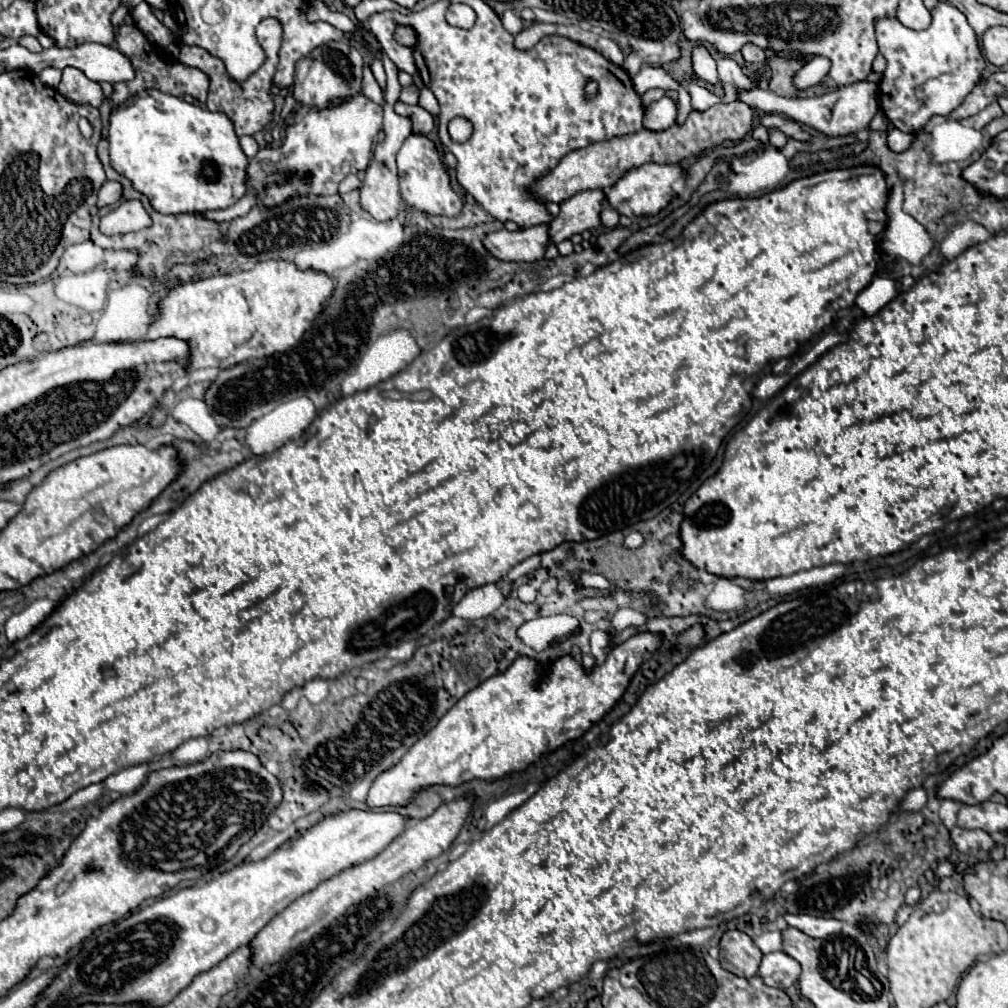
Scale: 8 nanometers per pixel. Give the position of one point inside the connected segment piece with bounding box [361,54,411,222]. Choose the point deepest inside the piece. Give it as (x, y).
(380, 196)

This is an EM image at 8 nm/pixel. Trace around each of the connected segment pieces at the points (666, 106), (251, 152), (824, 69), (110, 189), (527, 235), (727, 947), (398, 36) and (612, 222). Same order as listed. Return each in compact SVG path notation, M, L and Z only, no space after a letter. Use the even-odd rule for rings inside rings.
M661 98L647 106L647 114L643 120L643 126L651 132L663 132L665 128L671 128L677 118L677 104L671 98Z
M241 136L241 138L239 138L239 144L241 144L243 152L245 152L249 158L253 158L253 156L257 154L257 150L259 150L259 144L257 144L257 140L255 140L253 136Z
M816 56L806 59L803 62L801 70L795 72L793 76L793 86L797 90L807 90L811 86L817 86L818 83L828 74L831 63L823 56Z
M107 181L101 190L99 190L99 198L97 198L97 206L103 208L103 206L109 206L109 204L117 203L122 196L123 189L117 181Z
M547 224L533 226L533 228L523 228L517 232L509 230L499 230L491 232L483 240L485 250L505 262L533 262L543 256L549 238L547 238Z
M727 930L721 938L719 948L719 962L725 970L743 978L757 976L763 954L745 932Z
M397 26L395 28L395 40L399 42L399 44L403 44L403 46L415 46L415 42L417 42L417 36L415 36L415 32L411 30L411 28L407 28L407 26Z
M605 204L600 214L603 226L613 228L619 224L620 214L615 211L609 204Z

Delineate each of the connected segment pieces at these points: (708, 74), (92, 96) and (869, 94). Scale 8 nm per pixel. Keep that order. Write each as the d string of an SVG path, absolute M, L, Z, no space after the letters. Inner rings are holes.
M696 45L692 50L693 68L695 74L703 80L709 80L709 84L717 84L719 76L717 76L717 66L709 51L702 45Z
M65 68L63 70L63 78L61 78L57 92L63 94L67 100L73 100L75 104L89 104L93 108L99 108L103 102L101 86L97 82L89 80L77 68Z
M867 80L837 88L833 92L819 96L819 98L781 98L771 90L755 88L749 92L741 92L739 100L749 104L749 106L755 106L757 110L763 110L765 114L783 112L783 114L795 118L797 122L803 122L809 128L819 130L827 136L841 136L841 134L859 132L861 128L867 128L869 122L873 120L873 116L879 112L879 108L877 108L877 84L867 82Z

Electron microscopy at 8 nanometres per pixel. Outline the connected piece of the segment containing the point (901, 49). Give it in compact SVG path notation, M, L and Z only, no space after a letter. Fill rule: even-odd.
M939 2L931 16L931 26L921 32L903 26L897 18L883 18L875 26L879 50L887 58L887 68L879 84L879 106L901 132L915 132L931 116L947 116L955 110L979 82L985 68L977 36L961 10L953 4Z

